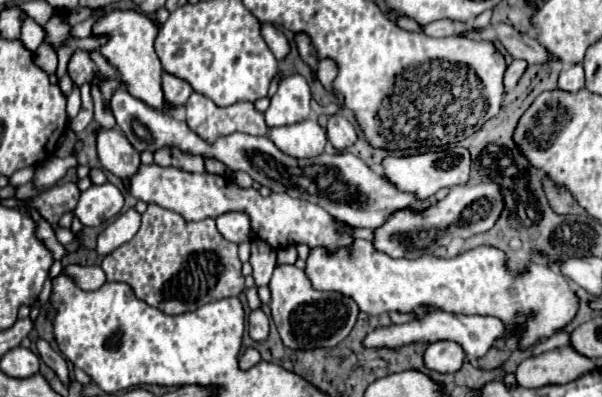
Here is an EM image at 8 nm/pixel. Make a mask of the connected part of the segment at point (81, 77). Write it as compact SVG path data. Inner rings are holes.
M76 49L68 63L68 75L72 77L74 83L82 85L84 81L92 81L92 61L88 59L88 53L82 49Z

